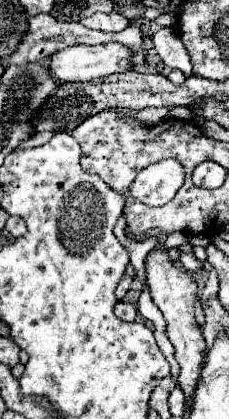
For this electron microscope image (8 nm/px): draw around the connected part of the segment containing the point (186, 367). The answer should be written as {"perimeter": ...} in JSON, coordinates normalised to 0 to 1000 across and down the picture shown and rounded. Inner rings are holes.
{"perimeter":[[[703,587],[677,601],[651,601],[642,621],[633,621],[633,649],[642,649],[642,673],[659,687],[659,706],[677,716],[677,726],[694,730],[694,740],[712,745],[721,764],[729,764],[729,802],[764,831],[764,854],[790,874],[782,888],[782,921],[808,936],[808,945],[843,945],[860,902],[869,902],[869,883],[886,874],[895,859],[895,811],[886,811],[886,792],[852,764],[852,721],[860,721],[860,678],[843,668],[834,654],[817,654],[808,644],[790,644],[773,630],[755,630],[729,616],[729,597]]]}

